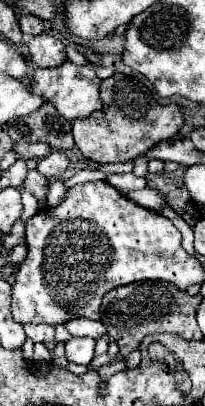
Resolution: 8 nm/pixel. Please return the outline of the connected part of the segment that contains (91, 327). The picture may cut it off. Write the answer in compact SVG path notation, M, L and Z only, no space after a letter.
M72 319L70 323L64 323L64 327L68 329L68 333L72 337L100 337L102 333L106 333L104 325L100 321L92 321L92 319Z

